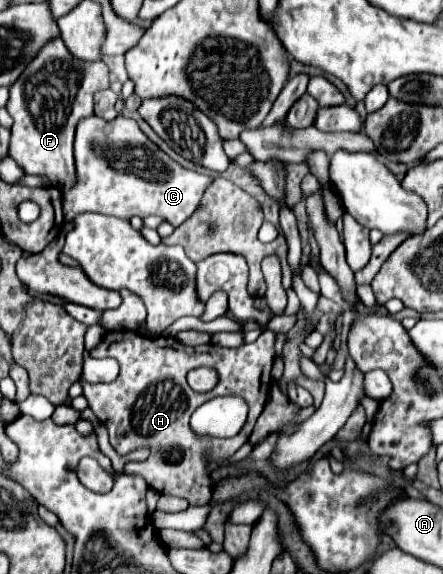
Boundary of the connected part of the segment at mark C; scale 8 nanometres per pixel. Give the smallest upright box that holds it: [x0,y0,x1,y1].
[63,115,213,227]

